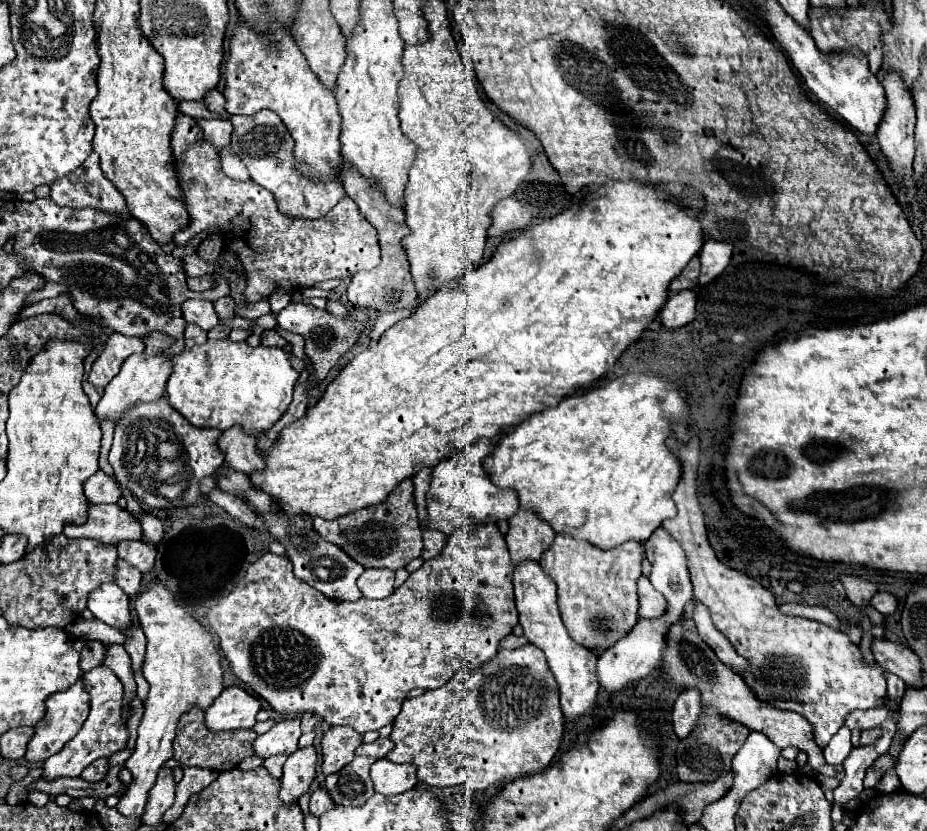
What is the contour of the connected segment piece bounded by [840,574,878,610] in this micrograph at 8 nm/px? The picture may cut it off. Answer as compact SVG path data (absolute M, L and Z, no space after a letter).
M844 574L844 576L840 576L840 582L844 584L844 590L846 590L848 600L850 600L854 606L858 606L860 610L870 604L872 592L878 590L878 588L876 588L868 578L864 578L864 576Z

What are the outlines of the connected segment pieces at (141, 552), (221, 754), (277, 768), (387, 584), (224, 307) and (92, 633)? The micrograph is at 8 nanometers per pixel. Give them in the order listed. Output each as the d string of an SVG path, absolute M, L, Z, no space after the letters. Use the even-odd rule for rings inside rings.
M138 540L130 542L120 542L118 544L118 558L128 562L130 566L138 568L142 574L150 572L154 568L154 558L156 558L156 548L150 544L142 544Z
M192 708L180 718L176 740L174 740L174 758L182 762L184 766L198 766L198 768L210 768L216 772L232 770L236 768L244 758L254 756L252 742L256 740L256 732L252 728L240 728L240 730L224 730L224 732L210 732L204 724L204 710Z
M284 754L270 756L270 758L266 758L266 760L264 760L264 764L262 764L262 766L266 766L266 768L268 768L268 772L272 772L272 776L280 778L280 776L282 776L282 766L284 766L286 758L288 758L288 754L286 754L286 756L284 756Z
M366 568L358 578L358 588L366 598L386 598L394 592L394 572L388 568Z
M230 296L218 298L214 302L214 310L220 316L220 320L232 320L232 318L236 318L236 314L234 314L234 300Z
M76 620L74 624L68 624L66 626L66 632L76 636L76 638L82 638L82 640L100 640L100 642L106 642L106 644L124 644L126 638L120 630L114 630L112 626L100 622L100 620Z

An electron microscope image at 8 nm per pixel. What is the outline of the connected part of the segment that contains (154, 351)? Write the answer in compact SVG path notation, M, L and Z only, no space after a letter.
M152 334L148 338L144 338L146 342L146 350L142 354L132 354L124 364L122 364L122 372L118 376L114 376L114 380L106 386L94 414L98 418L98 422L102 420L112 420L112 422L118 422L124 412L132 406L132 404L138 404L138 402L156 402L160 400L164 394L166 394L166 380L170 376L170 366L168 364L168 358L166 356L160 356L160 352L164 348L168 348L168 344L172 344L172 340L168 340L168 336L164 334Z

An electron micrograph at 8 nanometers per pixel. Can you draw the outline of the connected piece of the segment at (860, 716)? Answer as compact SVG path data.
M878 708L878 712L882 712L882 714L872 714L872 710L868 710L868 712L850 712L844 720L844 726L850 728L850 730L854 730L854 728L858 728L858 730L876 728L890 716L890 712L886 712L886 708Z

